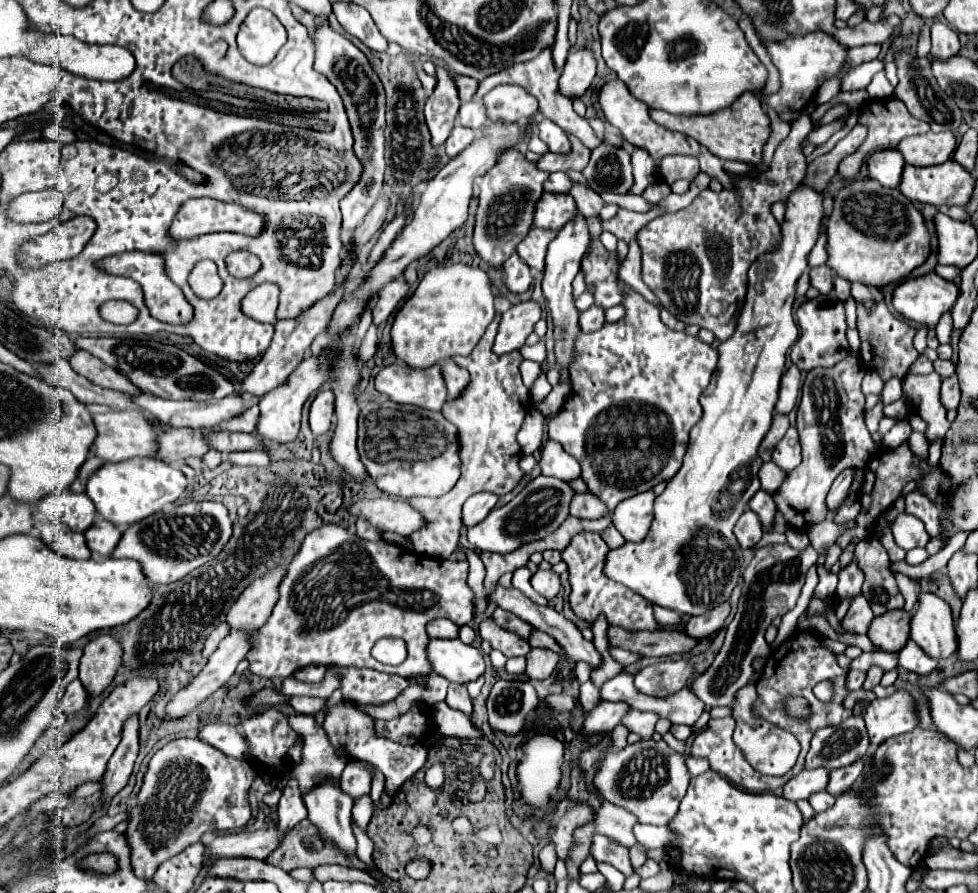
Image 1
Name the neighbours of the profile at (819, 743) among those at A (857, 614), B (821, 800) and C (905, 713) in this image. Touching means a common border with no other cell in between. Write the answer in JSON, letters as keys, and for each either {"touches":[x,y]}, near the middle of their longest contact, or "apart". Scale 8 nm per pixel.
{"A":"apart","B":"apart","C":{"touches":[867,732]}}

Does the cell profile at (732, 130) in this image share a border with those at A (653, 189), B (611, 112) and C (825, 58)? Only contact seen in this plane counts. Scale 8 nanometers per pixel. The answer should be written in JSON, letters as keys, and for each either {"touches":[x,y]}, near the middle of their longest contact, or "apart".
{"A":"apart","B":{"touches":[672,130]},"C":{"touches":[760,101]}}

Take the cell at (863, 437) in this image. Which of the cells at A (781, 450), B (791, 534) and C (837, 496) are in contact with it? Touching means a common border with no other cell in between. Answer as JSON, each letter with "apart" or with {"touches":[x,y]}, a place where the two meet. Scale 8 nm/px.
{"A":{"touches":[800,450]},"B":{"touches":[797,529]},"C":{"touches":[832,482]}}

